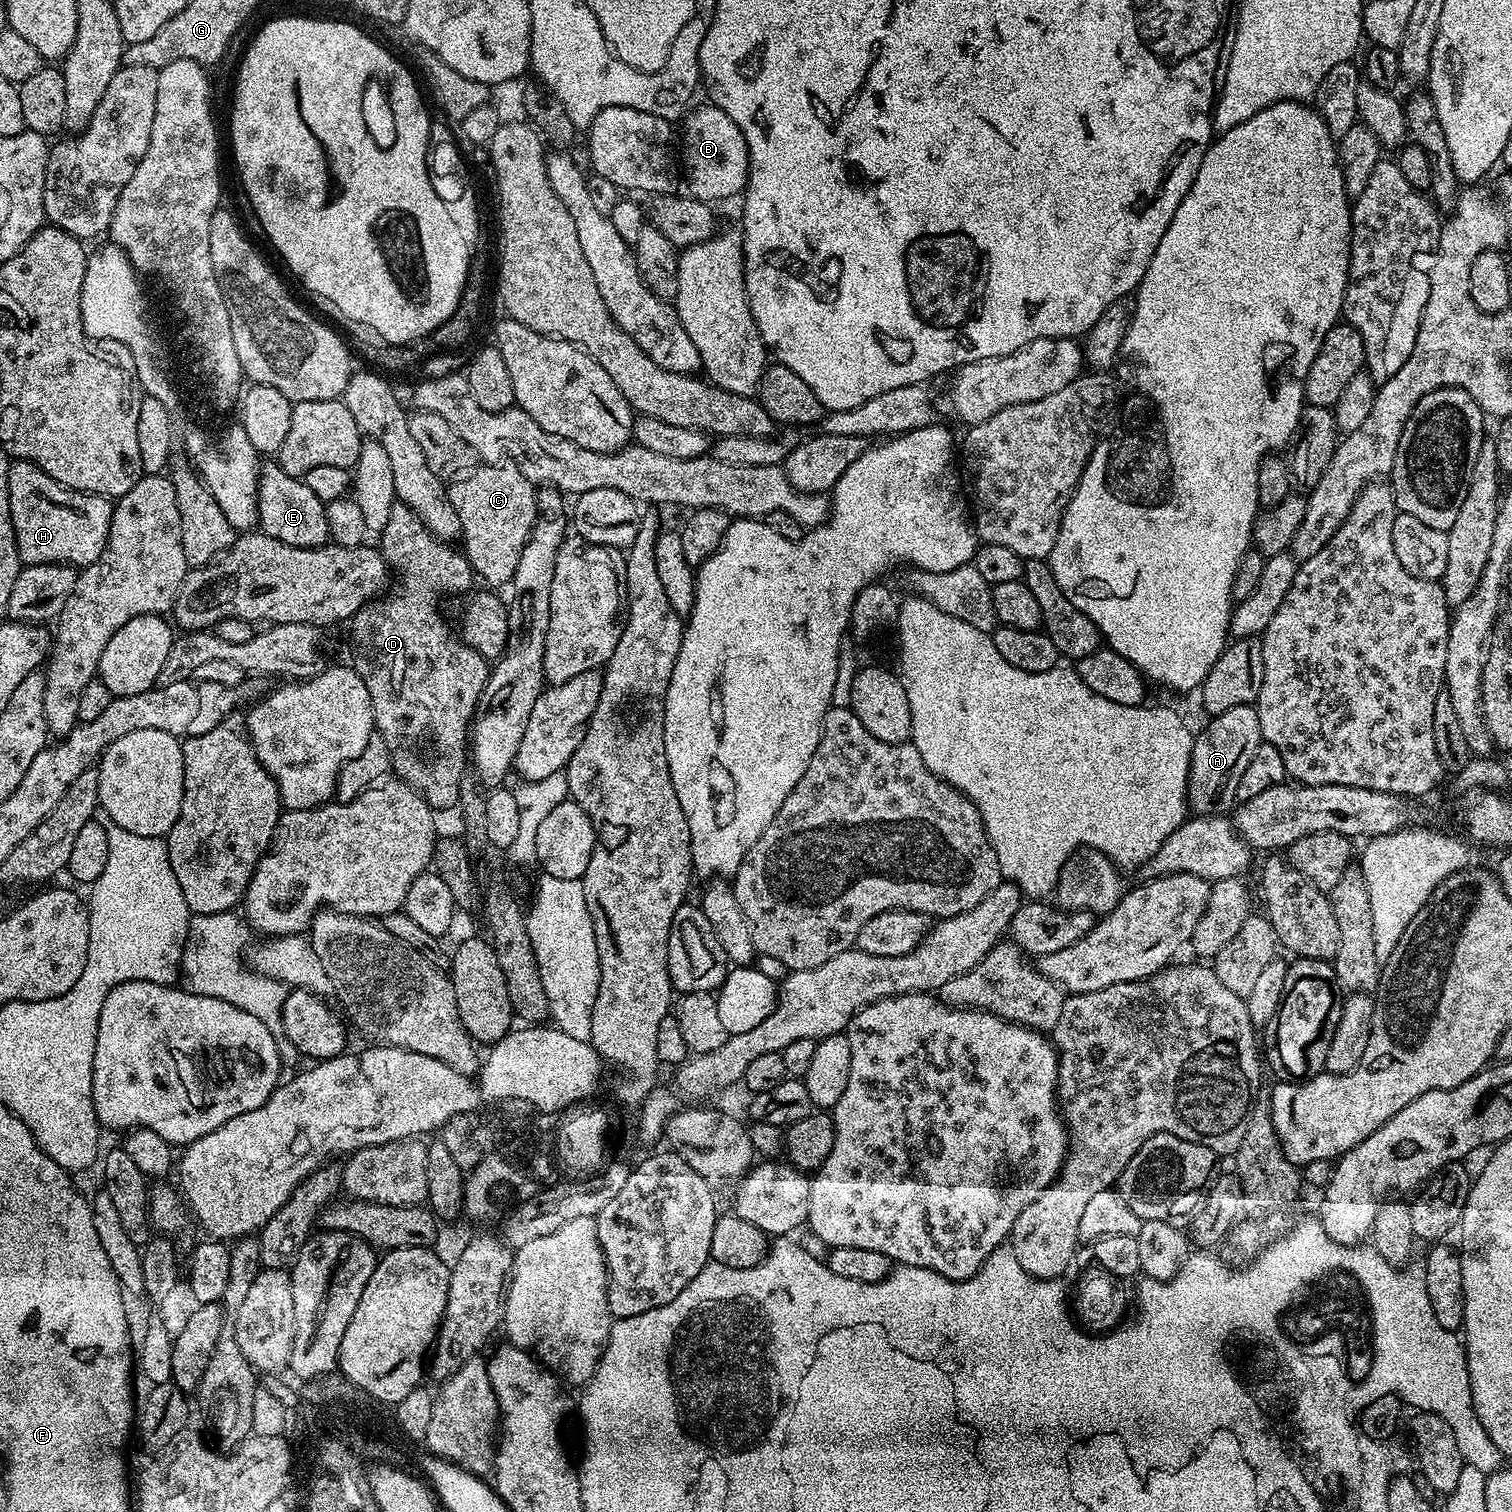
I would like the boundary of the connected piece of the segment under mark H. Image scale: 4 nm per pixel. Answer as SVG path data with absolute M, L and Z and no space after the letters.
M16 458L8 465L8 493L10 494L10 518L16 535L16 549L24 564L66 564L83 570L100 557L110 534L113 501L107 496L92 496L74 489L59 489L60 496L43 496L44 488L55 489L57 483L32 461Z

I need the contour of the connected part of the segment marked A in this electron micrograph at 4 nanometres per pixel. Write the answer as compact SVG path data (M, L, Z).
M1253 705L1234 706L1234 710L1212 716L1209 721L1192 741L1188 771L1188 807L1198 816L1223 815L1233 807L1246 765L1262 742L1258 714Z

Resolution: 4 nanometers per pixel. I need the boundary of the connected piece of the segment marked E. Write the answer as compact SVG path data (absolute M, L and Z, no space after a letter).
M261 463L260 474L256 477L256 518L259 531L265 536L299 548L318 548L329 543L324 506L325 501L320 500L318 494L314 494L314 490L304 484L303 479L286 474L286 470L282 470L279 463Z

